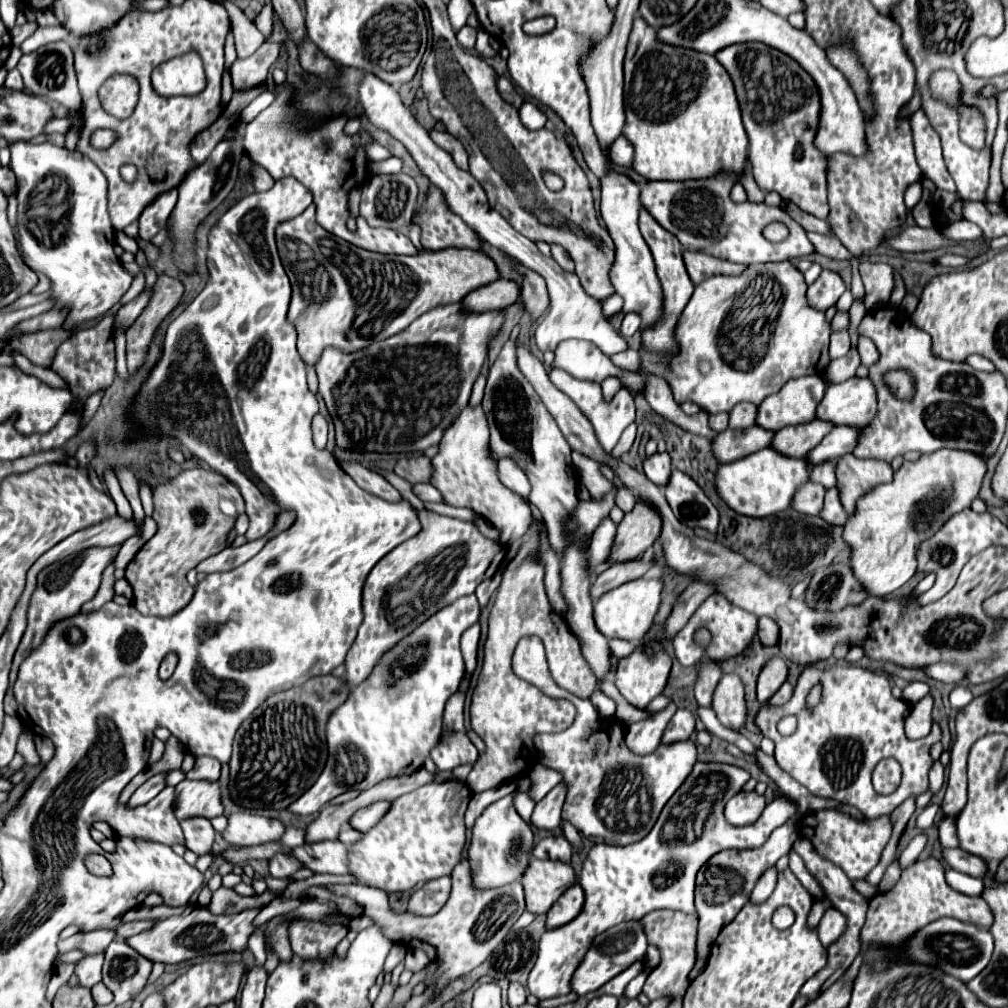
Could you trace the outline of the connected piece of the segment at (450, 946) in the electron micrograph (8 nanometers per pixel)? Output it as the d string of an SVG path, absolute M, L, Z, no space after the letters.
M463 859L455 869L453 869L453 895L449 897L449 903L437 913L437 915L431 915L431 917L421 917L421 915L415 915L415 913L395 913L391 911L389 905L383 905L383 899L389 899L389 893L383 891L383 889L377 889L377 887L365 887L365 885L327 885L333 893L337 895L349 895L351 899L357 899L359 903L365 905L365 915L361 917L355 917L349 925L351 931L359 933L363 929L367 929L369 925L373 925L373 921L377 925L383 927L385 935L397 943L407 943L411 947L415 947L415 939L425 943L425 945L431 945L435 947L435 953L437 953L437 959L443 961L443 965L439 967L439 971L429 977L425 983L427 985L433 985L437 981L437 993L453 979L473 971L477 965L481 965L485 959L489 959L489 955L495 951L495 947L501 943L501 939L505 939L505 935L509 933L511 925L521 917L521 913L525 911L525 899L523 899L523 885L521 881L513 881L509 885L503 885L503 887L497 887L497 889L477 889L473 885L473 879L471 879L471 865L469 865L469 859Z

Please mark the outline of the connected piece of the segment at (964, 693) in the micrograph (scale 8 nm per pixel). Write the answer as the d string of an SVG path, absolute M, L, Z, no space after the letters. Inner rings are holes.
M955 687L949 695L949 701L951 701L953 709L961 709L961 707L969 705L971 699L973 699L973 693L967 687Z

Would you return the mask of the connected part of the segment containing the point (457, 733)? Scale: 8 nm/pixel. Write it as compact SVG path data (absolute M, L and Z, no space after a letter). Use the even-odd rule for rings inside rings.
M457 691L446 702L443 714L442 740L431 751L439 771L451 771L465 763L475 763L479 757L475 745L467 736L464 725L465 692Z

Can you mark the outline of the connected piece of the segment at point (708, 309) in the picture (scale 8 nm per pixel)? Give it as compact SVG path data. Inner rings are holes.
M789 261L785 263L765 263L765 265L749 265L747 271L739 277L711 277L705 279L705 283L695 287L693 297L689 299L687 307L683 309L677 329L675 329L675 341L679 351L677 353L645 353L639 351L641 355L641 365L639 371L627 371L619 369L593 343L585 341L565 341L555 349L555 359L551 363L551 369L563 369L571 373L577 379L589 379L601 383L605 377L617 377L621 385L633 393L641 393L645 389L645 381L649 375L663 377L677 403L683 401L693 401L707 413L727 413L733 409L733 405L741 401L749 401L759 405L761 399L765 399L771 393L777 393L789 379L797 379L803 375L813 375L821 373L829 365L829 335L831 327L825 319L825 313L813 309L807 303L805 297L807 285L801 275ZM825 341L825 363L821 363L821 351Z

